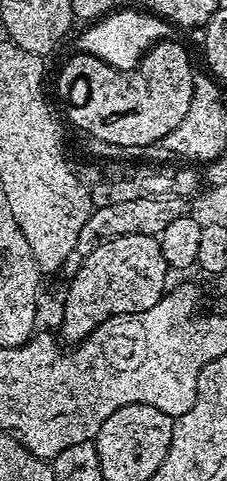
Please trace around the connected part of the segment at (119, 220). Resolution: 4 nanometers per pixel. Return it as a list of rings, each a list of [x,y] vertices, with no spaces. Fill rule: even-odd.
[[[148,195],[147,198],[127,199],[125,203],[111,203],[109,207],[100,207],[91,212],[90,217],[84,223],[80,231],[80,239],[76,239],[76,247],[68,255],[64,269],[67,274],[72,275],[82,266],[82,261],[96,247],[108,243],[117,237],[124,235],[148,235],[158,237],[168,227],[168,223],[173,223],[175,219],[187,216],[187,198],[176,195]]]

